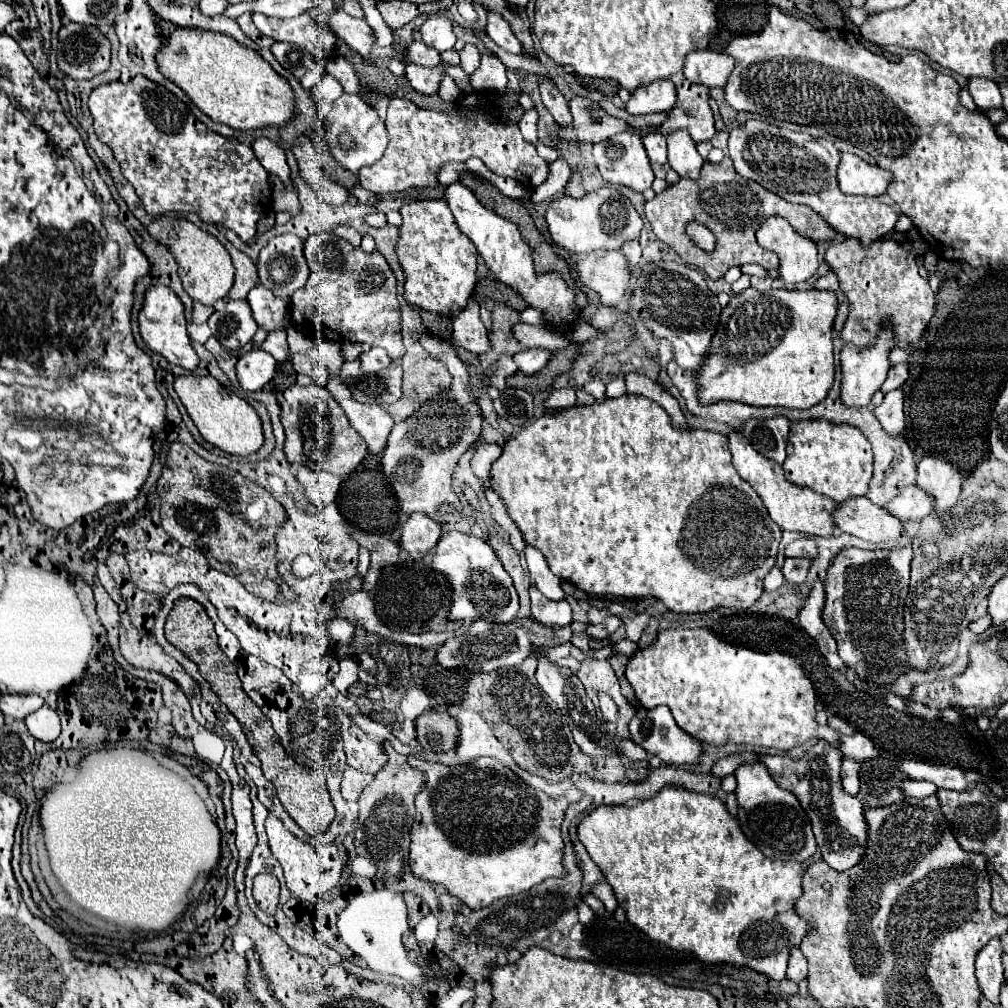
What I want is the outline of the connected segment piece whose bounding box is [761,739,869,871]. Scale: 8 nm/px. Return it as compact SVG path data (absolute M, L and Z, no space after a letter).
M819 739L801 759L781 757L781 755L761 755L761 761L767 765L771 777L787 791L793 791L807 809L813 823L813 833L823 855L823 861L835 871L845 871L857 865L865 857L865 845L869 841L869 825L865 825L865 805L859 797L845 793L841 785L841 761L843 753L839 743L831 745L825 739Z

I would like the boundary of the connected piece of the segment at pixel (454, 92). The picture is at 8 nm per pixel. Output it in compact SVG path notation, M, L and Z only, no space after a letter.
M443 77L441 85L439 85L437 95L439 95L439 97L445 101L445 103L455 105L455 103L459 101L459 97L461 97L461 91L457 89L457 85L453 83L453 79L451 79L451 77Z

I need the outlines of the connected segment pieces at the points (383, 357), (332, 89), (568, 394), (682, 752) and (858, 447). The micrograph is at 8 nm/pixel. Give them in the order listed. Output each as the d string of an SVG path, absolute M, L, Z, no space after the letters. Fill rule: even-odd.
M373 347L369 353L361 355L361 369L365 373L377 373L381 369L387 369L389 365L391 365L391 359L381 347Z
M323 75L323 79L319 81L319 85L317 85L317 89L315 89L317 103L319 103L319 105L329 105L329 103L333 103L335 99L339 99L341 95L343 95L341 83L339 83L335 77Z
M573 387L557 389L545 401L545 407L551 407L551 409L567 409L567 407L573 407L573 405L575 405L575 389Z
M659 705L655 709L637 709L635 717L629 723L631 737L637 745L641 745L647 753L657 755L665 765L699 765L703 757L703 743L681 731L679 725L675 725L675 719L671 717L671 711L665 705Z
M807 419L791 423L787 441L787 459L783 463L787 481L805 485L833 501L845 501L867 493L873 475L873 453L869 441L853 425L837 425L821 419Z

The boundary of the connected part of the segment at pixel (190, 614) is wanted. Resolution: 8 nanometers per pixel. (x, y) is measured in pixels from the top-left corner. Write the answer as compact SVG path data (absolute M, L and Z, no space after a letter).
M189 597L177 599L169 617L167 617L167 623L165 623L165 637L183 655L187 655L191 661L197 663L201 675L207 679L207 683L217 693L221 703L225 703L227 709L239 719L239 723L247 735L247 741L253 747L253 753L261 759L263 775L277 787L277 797L281 799L283 807L293 817L293 821L309 835L323 833L335 817L333 801L327 791L325 773L321 773L317 769L309 769L305 765L299 765L297 761L287 757L285 749L279 743L277 733L271 727L271 721L261 713L261 709L241 689L241 679L237 677L237 667L221 651L221 647L217 643L215 629L213 629L213 621L205 613L205 607Z

